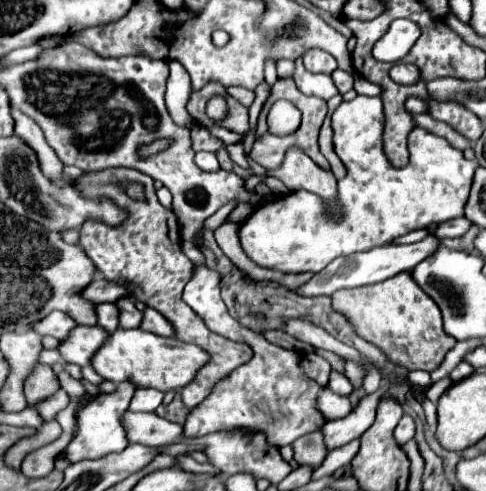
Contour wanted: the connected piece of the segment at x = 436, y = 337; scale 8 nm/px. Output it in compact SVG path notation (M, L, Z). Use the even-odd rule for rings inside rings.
M400 272L396 278L388 278L388 282L338 290L332 296L332 310L344 314L360 338L384 350L392 362L406 370L436 370L444 362L446 352L456 344L456 340L442 328L440 308L426 292L422 292L410 272Z

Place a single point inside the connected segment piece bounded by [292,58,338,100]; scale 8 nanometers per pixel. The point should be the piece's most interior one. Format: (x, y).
(320, 85)

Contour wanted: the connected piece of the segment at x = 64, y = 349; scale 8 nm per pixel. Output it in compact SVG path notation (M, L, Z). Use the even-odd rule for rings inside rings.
M76 326L70 330L68 338L60 340L58 352L64 362L86 366L90 364L92 354L100 348L100 344L108 338L108 332L100 326Z

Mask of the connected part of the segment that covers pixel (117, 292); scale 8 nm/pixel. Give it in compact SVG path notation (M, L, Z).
M94 278L86 288L84 288L84 298L88 298L90 302L114 302L120 296L126 296L128 290L118 286L116 282L104 280L104 278Z

